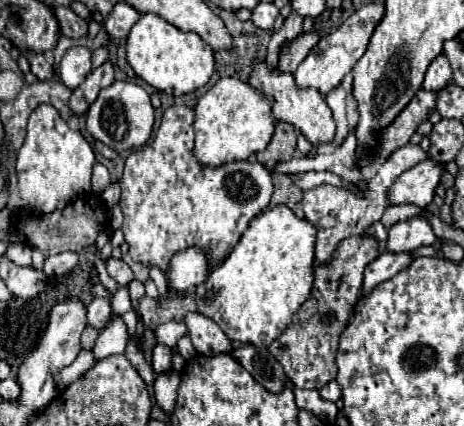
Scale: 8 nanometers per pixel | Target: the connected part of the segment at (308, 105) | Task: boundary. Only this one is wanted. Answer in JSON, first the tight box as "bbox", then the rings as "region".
{"bbox":[249,59,335,143],"region":[[[257,59],[253,63],[253,71],[249,75],[249,83],[257,89],[261,89],[265,95],[275,99],[273,105],[273,117],[277,121],[287,121],[291,123],[297,131],[301,131],[309,143],[327,143],[333,139],[335,135],[335,123],[331,117],[331,109],[327,107],[323,95],[315,89],[301,89],[295,83],[295,75],[293,73],[281,73],[279,69],[269,69],[267,61]]]}

